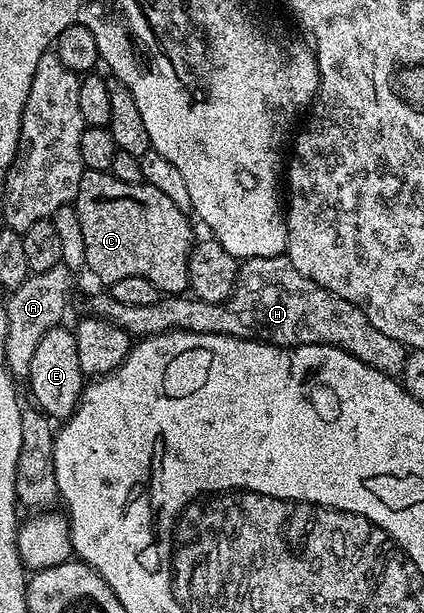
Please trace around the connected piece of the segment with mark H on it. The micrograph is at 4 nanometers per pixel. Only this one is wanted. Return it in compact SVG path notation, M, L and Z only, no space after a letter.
M285 255L275 257L255 257L244 260L237 268L237 285L233 294L224 303L208 303L202 299L186 297L184 294L162 298L155 305L122 305L107 293L101 293L97 299L96 314L102 319L111 321L122 327L131 337L161 335L164 331L194 331L195 333L215 333L216 335L233 335L236 339L256 339L273 343L277 347L302 347L303 345L327 345L335 349L343 349L351 353L359 361L363 361L371 369L379 369L384 375L400 376L407 348L399 341L387 337L387 333L379 333L371 321L351 301L343 301L343 297L333 295L327 289L315 285Z

